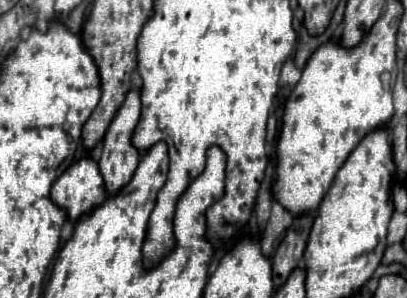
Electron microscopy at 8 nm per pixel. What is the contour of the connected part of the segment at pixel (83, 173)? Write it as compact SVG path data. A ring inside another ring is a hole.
M82 157L72 163L52 185L52 201L66 209L72 223L80 213L88 213L88 209L94 209L104 199L104 179L92 157Z

